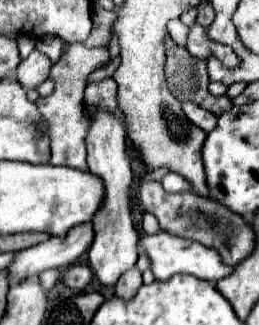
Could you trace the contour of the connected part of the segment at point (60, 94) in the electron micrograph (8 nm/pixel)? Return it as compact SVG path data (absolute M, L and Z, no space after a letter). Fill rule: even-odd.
M68 44L68 50L52 66L50 78L56 82L56 88L50 96L36 100L36 106L40 108L40 114L44 116L44 122L46 122L46 134L52 140L50 164L88 170L86 168L86 132L90 128L90 118L88 114L84 114L84 88L86 88L88 74L96 70L100 64L104 64L108 58L110 54L106 48L92 50L92 48L86 48L84 44Z

